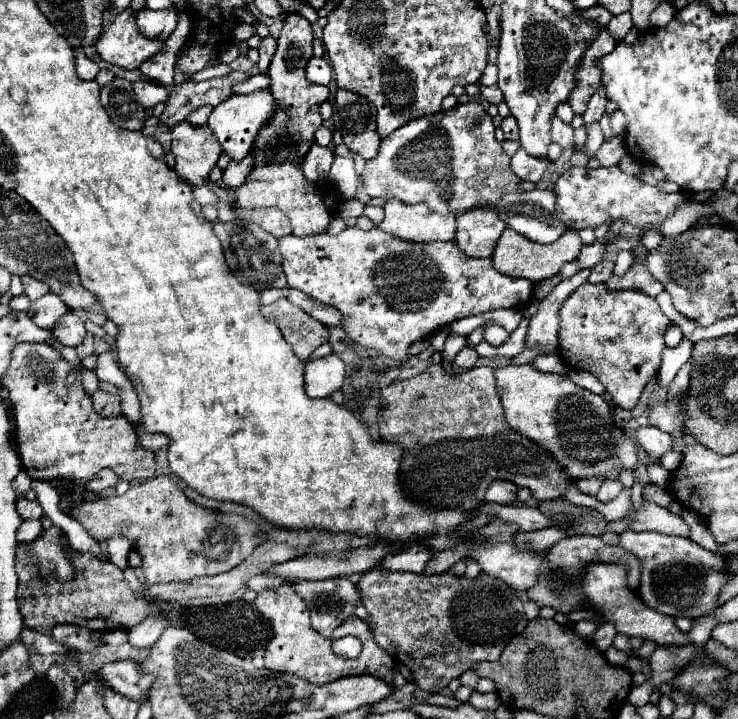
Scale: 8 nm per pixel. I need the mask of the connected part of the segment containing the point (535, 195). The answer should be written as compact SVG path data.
M534 189L530 193L506 193L500 199L496 213L500 215L500 219L504 219L508 227L536 243L552 243L568 231L568 227L564 227L564 221L556 217L556 195L552 189Z

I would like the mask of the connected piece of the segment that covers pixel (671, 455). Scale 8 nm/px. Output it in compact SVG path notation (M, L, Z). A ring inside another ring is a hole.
M670 450L662 459L660 459L660 463L666 468L668 471L675 470L682 460L682 454L675 451Z

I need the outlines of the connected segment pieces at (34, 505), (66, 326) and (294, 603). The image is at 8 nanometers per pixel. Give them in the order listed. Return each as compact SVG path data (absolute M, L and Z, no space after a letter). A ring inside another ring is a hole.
M18 499L16 503L18 513L22 519L40 519L44 515L42 507L38 505L38 501L28 501L28 499Z
M68 313L64 315L64 319L58 319L52 333L54 333L54 339L62 343L64 347L76 347L82 343L86 329L84 329L82 319L76 313Z
M282 585L274 591L260 593L258 599L254 601L254 607L272 623L272 629L274 629L274 637L270 639L266 647L266 657L264 657L266 669L280 671L280 673L294 673L300 679L314 683L314 685L326 685L326 683L332 683L336 679L350 677L350 675L376 675L378 679L384 679L386 683L392 685L396 663L380 645L376 645L372 631L362 619L350 617L338 629L334 629L330 637L322 637L318 631L312 629L310 611L306 603L294 593L292 585ZM344 635L354 635L362 641L362 653L356 659L342 659L334 655L332 641L342 639Z

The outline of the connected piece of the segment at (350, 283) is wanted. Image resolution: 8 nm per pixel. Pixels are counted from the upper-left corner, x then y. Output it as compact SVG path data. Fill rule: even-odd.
M348 227L334 237L328 233L308 237L286 235L280 239L278 249L282 253L282 269L292 289L300 289L312 299L336 307L344 315L342 329L354 343L376 349L380 355L394 361L404 361L408 357L408 347L414 341L426 339L436 329L452 321L494 309L510 309L516 305L518 309L526 307L532 301L532 291L536 287L534 281L498 273L492 265L492 259L466 257L454 241L426 245L406 243L386 235L382 229L362 231L358 227Z

